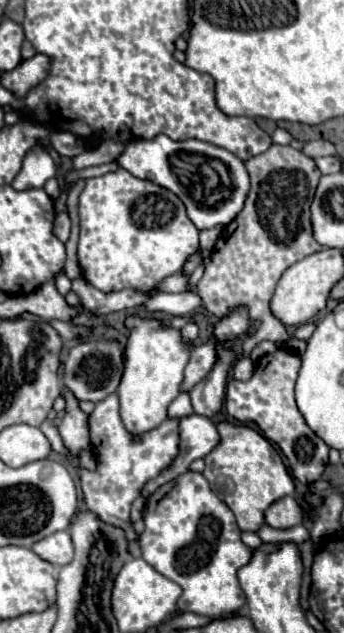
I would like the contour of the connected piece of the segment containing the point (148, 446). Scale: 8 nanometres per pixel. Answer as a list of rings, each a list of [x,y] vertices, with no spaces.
[[[111,393],[107,399],[99,401],[95,411],[89,415],[89,429],[97,469],[79,469],[79,489],[83,493],[83,503],[87,511],[95,513],[103,523],[123,529],[131,557],[141,557],[137,533],[131,523],[131,503],[141,495],[143,485],[149,479],[155,479],[177,457],[179,419],[165,419],[159,427],[145,431],[139,439],[135,439],[135,435],[129,433],[121,421],[117,393]]]

